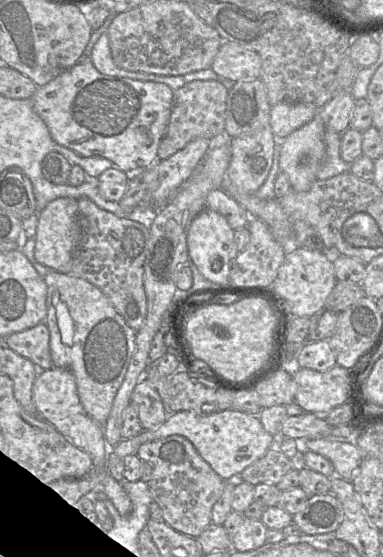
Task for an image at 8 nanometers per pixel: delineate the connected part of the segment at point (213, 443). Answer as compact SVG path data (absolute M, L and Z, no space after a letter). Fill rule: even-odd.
M232 408L207 416L179 411L168 414L167 419L156 429L143 430L135 437L122 439L114 446L114 454L123 460L127 455L136 454L142 444L171 435L180 435L188 439L224 481L235 481L245 468L262 458L276 441L276 437L264 429L258 415L250 415Z

